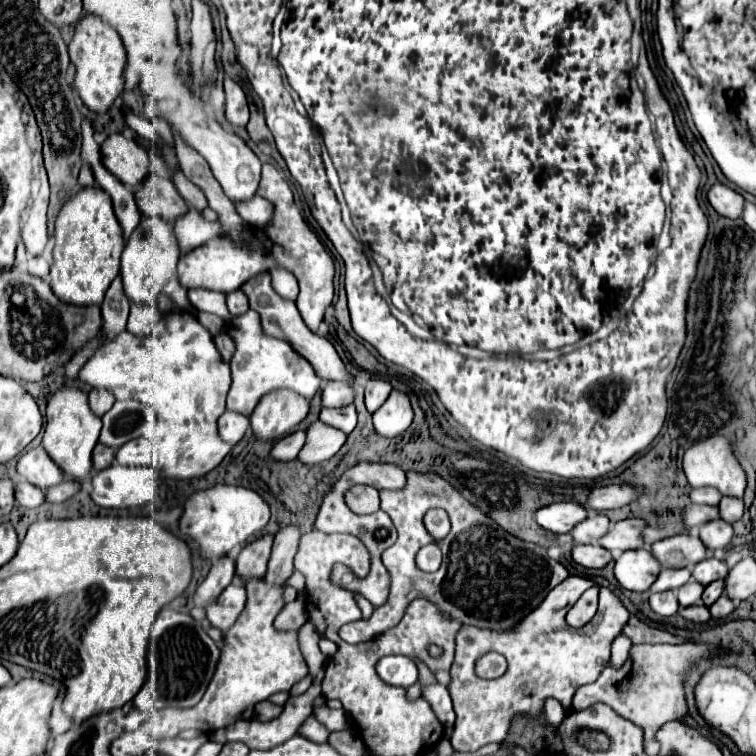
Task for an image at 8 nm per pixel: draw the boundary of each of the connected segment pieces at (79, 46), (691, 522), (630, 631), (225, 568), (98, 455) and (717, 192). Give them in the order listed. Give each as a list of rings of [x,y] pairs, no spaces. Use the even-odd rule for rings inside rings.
[[[86,14],[78,20],[74,36],[68,44],[70,62],[76,68],[74,86],[82,102],[94,112],[106,112],[122,94],[122,70],[126,66],[126,50],[118,32],[96,14]]]
[[[690,504],[684,512],[684,524],[688,528],[700,526],[704,522],[710,522],[718,518],[718,506],[700,506],[700,504]]]
[[[630,616],[630,620],[626,622],[626,626],[622,628],[622,634],[626,634],[632,644],[656,644],[656,642],[668,642],[668,644],[684,644],[686,638],[682,636],[674,636],[666,630],[658,630],[658,628],[650,628],[648,624],[644,624],[640,618]]]
[[[226,556],[222,560],[216,560],[206,576],[206,580],[198,586],[196,590],[196,602],[198,606],[206,606],[208,602],[212,602],[228,584],[232,584],[234,580],[234,558]]]
[[[96,444],[94,448],[94,456],[92,456],[92,464],[94,464],[94,472],[100,472],[104,468],[108,468],[114,462],[114,450],[104,446],[104,444]]]
[[[716,182],[710,192],[708,192],[708,200],[712,204],[712,208],[720,214],[726,216],[730,220],[736,220],[742,216],[742,208],[744,208],[744,198],[742,194],[734,192],[732,188]]]

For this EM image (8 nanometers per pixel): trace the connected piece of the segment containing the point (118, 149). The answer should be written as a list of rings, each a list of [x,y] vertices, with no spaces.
[[[110,134],[100,150],[102,164],[130,188],[138,188],[150,174],[150,154],[136,140],[128,140],[122,134]]]

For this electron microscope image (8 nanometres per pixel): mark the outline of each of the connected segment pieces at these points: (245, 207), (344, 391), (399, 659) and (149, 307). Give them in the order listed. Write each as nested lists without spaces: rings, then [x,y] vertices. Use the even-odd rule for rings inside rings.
[[[252,196],[246,204],[234,204],[234,208],[250,226],[264,226],[272,218],[272,204],[262,196]]]
[[[326,382],[324,390],[322,390],[322,406],[330,406],[330,408],[340,408],[340,406],[348,406],[354,400],[354,388],[350,384],[342,384],[342,382]]]
[[[384,656],[376,664],[376,672],[384,682],[400,688],[410,688],[418,682],[418,668],[406,656]]]
[[[134,304],[130,308],[130,318],[128,318],[128,332],[146,336],[152,332],[156,322],[160,320],[160,312],[156,304]]]

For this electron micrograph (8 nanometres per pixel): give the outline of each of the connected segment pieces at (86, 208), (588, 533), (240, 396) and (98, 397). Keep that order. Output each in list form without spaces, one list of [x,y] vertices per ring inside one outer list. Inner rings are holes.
[[[96,186],[70,196],[58,212],[54,240],[54,262],[50,266],[54,294],[68,304],[102,304],[110,282],[120,272],[120,254],[124,250],[122,228],[114,216],[110,196]]]
[[[590,512],[588,518],[578,526],[574,526],[570,534],[576,544],[598,544],[598,540],[608,532],[608,528],[610,528],[610,520],[604,514]]]
[[[194,288],[194,290],[188,290],[188,298],[194,308],[204,310],[204,312],[214,312],[221,316],[230,326],[228,332],[236,342],[236,354],[230,360],[232,386],[228,392],[228,410],[250,416],[254,406],[260,402],[260,398],[278,388],[290,388],[308,400],[312,400],[312,396],[320,390],[322,380],[320,380],[320,376],[316,376],[314,368],[310,368],[310,364],[306,364],[306,358],[298,356],[298,352],[294,352],[294,348],[290,348],[290,344],[286,344],[278,338],[266,336],[262,332],[260,316],[256,311],[249,309],[246,314],[232,316],[227,309],[225,294],[212,290]]]
[[[92,388],[90,390],[90,406],[98,416],[102,416],[114,402],[116,402],[116,398],[112,392],[106,392],[104,388]]]

